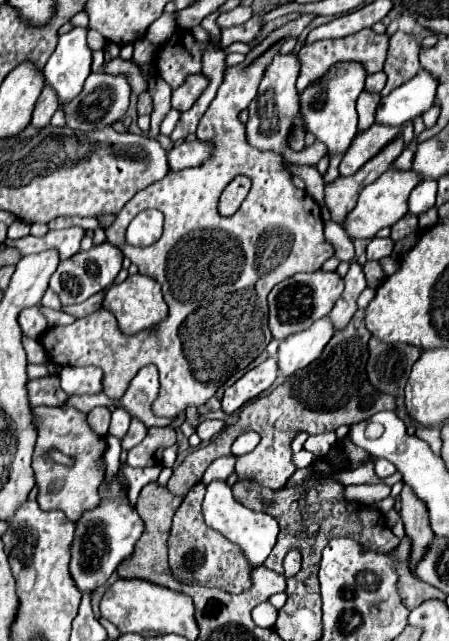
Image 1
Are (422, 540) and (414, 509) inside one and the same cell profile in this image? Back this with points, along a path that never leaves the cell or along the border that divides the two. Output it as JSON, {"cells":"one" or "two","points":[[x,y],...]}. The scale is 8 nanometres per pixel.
{"cells":"one","points":[[411,525]]}

